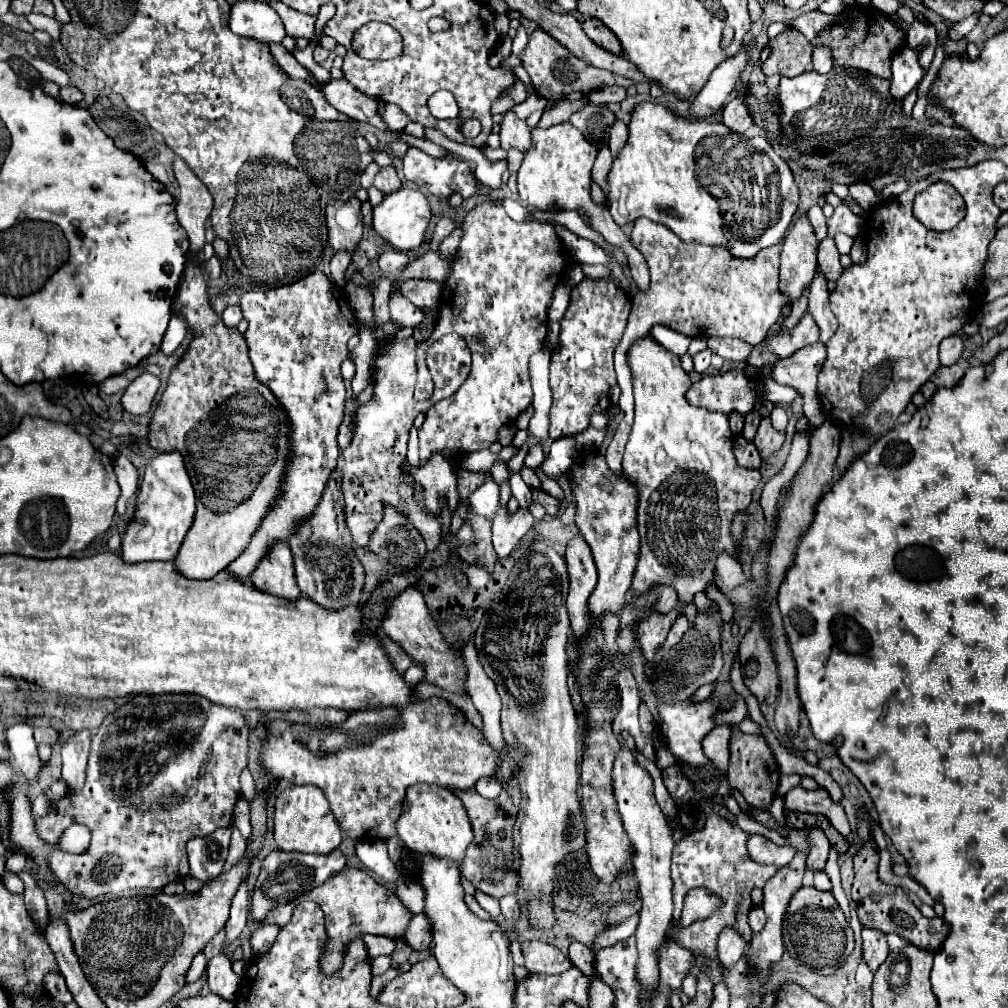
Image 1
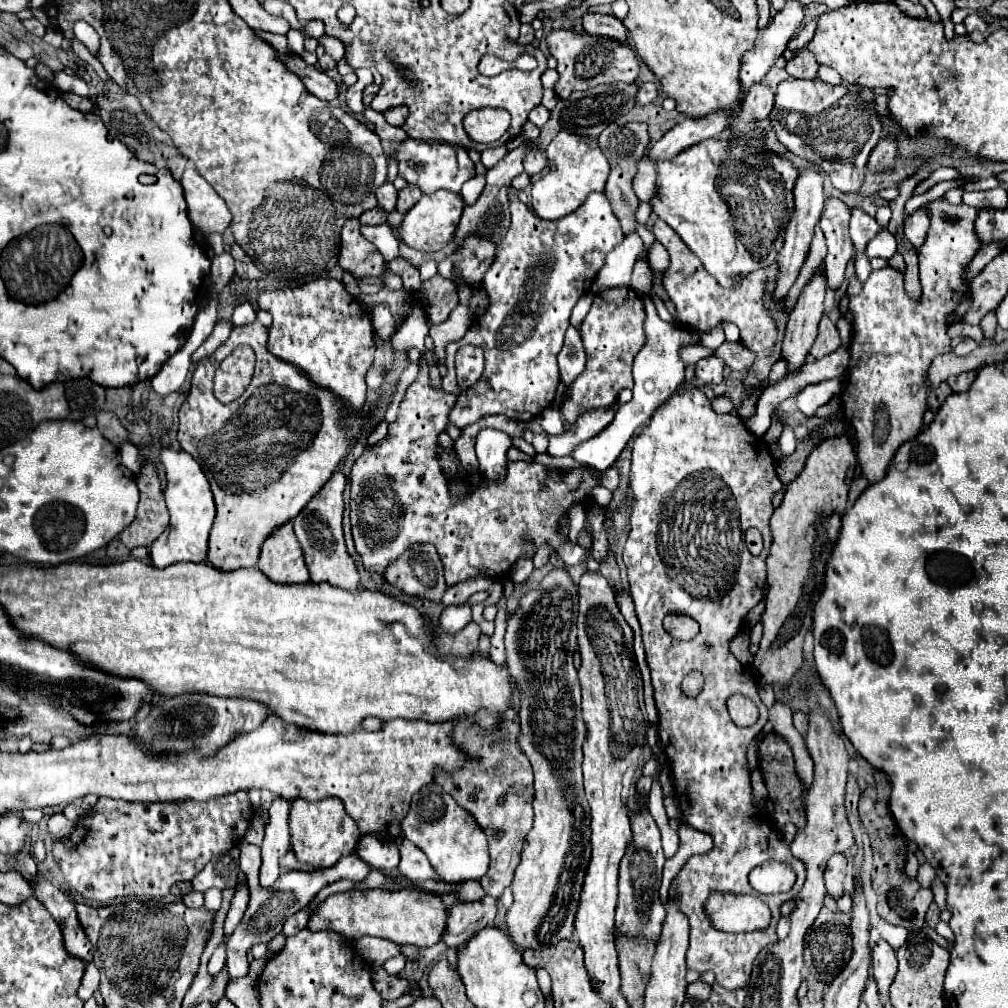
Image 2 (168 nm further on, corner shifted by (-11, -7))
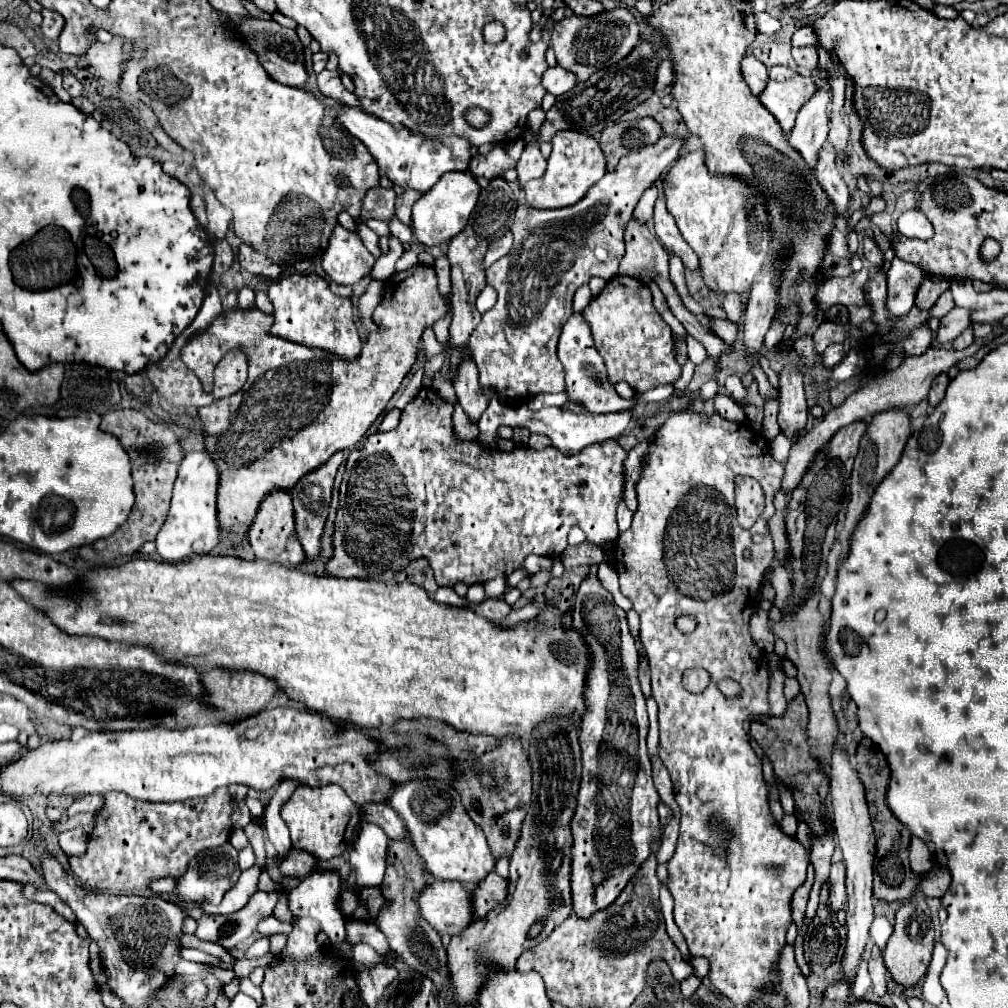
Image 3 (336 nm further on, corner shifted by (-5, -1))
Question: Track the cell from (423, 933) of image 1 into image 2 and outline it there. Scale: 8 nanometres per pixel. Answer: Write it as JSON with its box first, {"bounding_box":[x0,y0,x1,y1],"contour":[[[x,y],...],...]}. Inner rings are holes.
{"bounding_box":[443,895,497,949],"contour":[[[485,895],[479,901],[469,903],[455,903],[449,909],[449,921],[443,935],[443,941],[449,947],[461,949],[479,929],[485,929],[493,923],[497,913],[497,899]]]}

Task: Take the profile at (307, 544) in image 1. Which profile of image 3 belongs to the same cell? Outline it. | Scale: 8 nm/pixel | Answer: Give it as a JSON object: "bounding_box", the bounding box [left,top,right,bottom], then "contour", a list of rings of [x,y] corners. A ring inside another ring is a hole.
{"bounding_box":[291,451,343,559],"contour":[[[337,451],[337,455],[333,455],[329,459],[329,463],[321,465],[317,471],[311,471],[309,475],[305,475],[305,479],[301,479],[301,483],[297,483],[297,487],[293,487],[293,491],[291,491],[293,511],[295,511],[295,531],[297,531],[299,543],[303,545],[303,551],[309,559],[317,559],[321,555],[321,537],[323,537],[327,515],[329,515],[333,479],[335,479],[335,473],[337,473],[341,461],[343,461],[343,453]]]}

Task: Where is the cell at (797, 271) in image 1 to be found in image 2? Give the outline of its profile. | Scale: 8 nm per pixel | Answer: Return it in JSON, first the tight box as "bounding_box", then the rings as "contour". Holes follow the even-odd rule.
{"bounding_box":[781,271,825,373],"contour":[[[815,271],[813,279],[799,295],[797,305],[787,321],[781,359],[787,361],[789,373],[795,373],[799,365],[805,365],[811,345],[815,343],[817,325],[823,315],[823,295],[825,295],[825,273]]]}

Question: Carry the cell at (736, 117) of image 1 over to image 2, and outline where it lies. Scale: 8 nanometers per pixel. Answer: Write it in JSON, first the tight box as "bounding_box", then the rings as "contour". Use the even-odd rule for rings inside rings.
{"bounding_box":[741,83,775,121],"contour":[[[765,83],[753,85],[751,91],[747,91],[747,95],[745,95],[741,121],[765,119],[773,109],[773,99],[775,99],[775,91],[769,85],[765,85]]]}

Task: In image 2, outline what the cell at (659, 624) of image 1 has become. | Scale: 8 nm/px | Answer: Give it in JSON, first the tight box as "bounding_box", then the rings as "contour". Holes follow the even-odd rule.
{"bounding_box":[623,389,807,989],"contour":[[[687,389],[687,391],[679,391],[679,393],[671,395],[669,401],[665,401],[665,403],[653,413],[651,421],[643,427],[643,431],[641,431],[639,437],[635,439],[635,445],[633,445],[633,459],[631,459],[631,477],[629,477],[629,485],[631,485],[631,489],[633,489],[633,513],[631,513],[631,533],[629,533],[629,539],[627,539],[625,549],[623,549],[623,563],[627,565],[627,581],[629,581],[631,597],[633,597],[635,611],[637,611],[637,617],[639,617],[639,623],[641,623],[643,645],[645,645],[645,657],[647,657],[647,663],[649,663],[649,669],[651,669],[651,681],[653,681],[653,689],[655,689],[655,705],[657,705],[657,711],[659,711],[659,725],[657,725],[657,729],[659,729],[659,745],[661,745],[661,749],[663,749],[663,753],[665,753],[665,757],[667,757],[667,761],[669,761],[671,773],[673,773],[675,799],[679,801],[679,807],[681,807],[681,813],[683,813],[683,821],[685,821],[689,827],[693,827],[693,829],[697,829],[697,831],[701,831],[701,833],[711,835],[711,839],[713,839],[713,849],[709,849],[707,853],[701,853],[701,855],[693,855],[693,857],[681,867],[681,871],[677,873],[677,877],[671,881],[669,897],[679,901],[679,911],[685,913],[685,917],[689,919],[689,931],[691,931],[691,933],[689,933],[687,969],[695,969],[695,971],[699,971],[699,973],[703,973],[703,971],[713,971],[713,973],[715,973],[715,983],[717,983],[717,985],[721,985],[721,987],[725,987],[725,989],[741,989],[741,987],[747,985],[747,981],[749,981],[749,977],[751,977],[753,961],[755,961],[755,957],[759,955],[759,951],[765,949],[767,945],[773,945],[773,943],[779,941],[779,939],[777,939],[777,933],[775,933],[775,925],[777,925],[777,921],[781,919],[779,907],[781,907],[785,901],[797,897],[797,893],[799,893],[801,887],[803,887],[805,875],[807,875],[803,861],[799,861],[797,857],[793,857],[793,853],[791,853],[789,847],[783,847],[783,843],[779,841],[777,831],[747,831],[747,829],[755,829],[755,825],[757,825],[757,821],[755,821],[757,809],[755,809],[755,805],[753,805],[753,789],[751,789],[751,771],[749,771],[749,765],[747,765],[747,747],[749,747],[749,743],[755,739],[755,735],[765,727],[765,723],[767,723],[767,719],[769,719],[769,715],[767,715],[769,709],[767,709],[767,707],[761,703],[761,699],[759,699],[759,693],[757,693],[757,677],[751,675],[751,667],[745,667],[739,659],[735,659],[735,655],[733,655],[731,649],[729,649],[731,641],[739,635],[739,631],[741,631],[741,627],[743,627],[745,615],[747,615],[749,609],[753,609],[753,607],[763,599],[763,595],[765,595],[765,581],[767,581],[765,559],[767,559],[769,547],[771,547],[771,529],[769,529],[769,519],[771,519],[771,515],[773,515],[771,499],[773,499],[773,495],[781,489],[781,481],[779,481],[777,471],[775,471],[775,459],[771,457],[771,451],[767,451],[765,441],[763,441],[763,439],[759,441],[755,435],[751,435],[751,433],[747,431],[747,427],[743,425],[743,421],[741,421],[739,415],[733,415],[733,413],[731,413],[731,415],[719,415],[719,413],[715,413],[715,411],[711,409],[711,401],[709,401],[699,389]],[[749,527],[759,529],[761,535],[763,535],[765,547],[763,547],[763,551],[761,551],[759,557],[753,557],[753,555],[749,553],[747,545],[745,545],[745,531],[747,531]],[[671,613],[683,613],[683,615],[689,615],[689,617],[693,617],[695,621],[699,621],[699,625],[701,625],[699,635],[697,635],[695,639],[691,639],[691,641],[677,641],[677,639],[673,639],[669,633],[665,633],[665,629],[663,629],[661,623],[663,623],[663,617],[665,617],[665,615],[671,615]],[[691,671],[701,671],[703,677],[705,677],[705,687],[703,687],[703,691],[701,691],[697,697],[687,697],[687,695],[681,691],[681,681],[683,681],[683,677],[685,677],[687,673],[691,673]],[[733,693],[743,693],[743,695],[747,695],[751,701],[755,701],[755,705],[757,705],[759,711],[761,711],[761,717],[759,717],[759,721],[757,721],[755,725],[751,725],[751,727],[737,727],[737,725],[731,721],[731,717],[729,717],[729,713],[727,713],[725,701],[727,701],[727,697],[731,697]],[[769,859],[785,861],[785,863],[789,863],[789,865],[795,869],[795,873],[797,873],[797,883],[795,883],[795,887],[793,887],[791,891],[781,893],[781,895],[763,895],[763,893],[757,893],[757,891],[749,885],[747,875],[751,873],[751,869],[757,867],[757,865],[761,865],[763,861],[769,861]],[[713,891],[737,893],[737,895],[755,895],[755,897],[759,897],[763,903],[769,905],[769,909],[771,909],[771,913],[773,913],[771,925],[769,925],[765,931],[753,931],[753,933],[723,933],[723,931],[715,929],[708,921],[706,921],[704,925],[705,901],[709,899],[709,895],[711,895]]]}

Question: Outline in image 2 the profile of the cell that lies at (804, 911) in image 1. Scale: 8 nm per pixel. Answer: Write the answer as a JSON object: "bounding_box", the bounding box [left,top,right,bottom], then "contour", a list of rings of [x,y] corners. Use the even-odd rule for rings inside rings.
{"bounding_box":[805,895,851,981],"contour":[[[827,895],[825,905],[815,919],[815,925],[805,935],[805,967],[813,977],[819,981],[825,981],[827,977],[837,977],[843,971],[843,965],[847,965],[851,955],[851,915],[845,915],[837,909],[837,903]]]}

